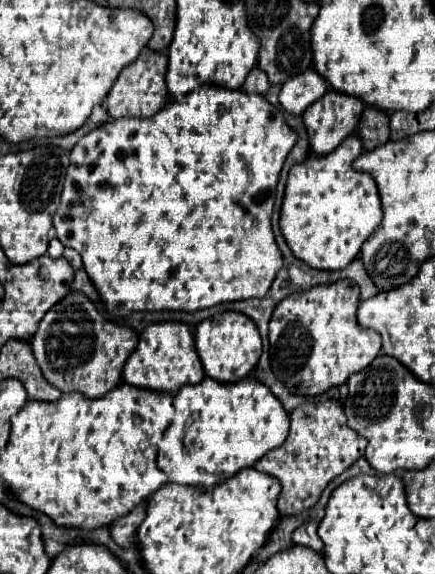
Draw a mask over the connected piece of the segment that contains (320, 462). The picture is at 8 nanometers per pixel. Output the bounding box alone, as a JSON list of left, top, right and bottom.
[255,399,367,515]

